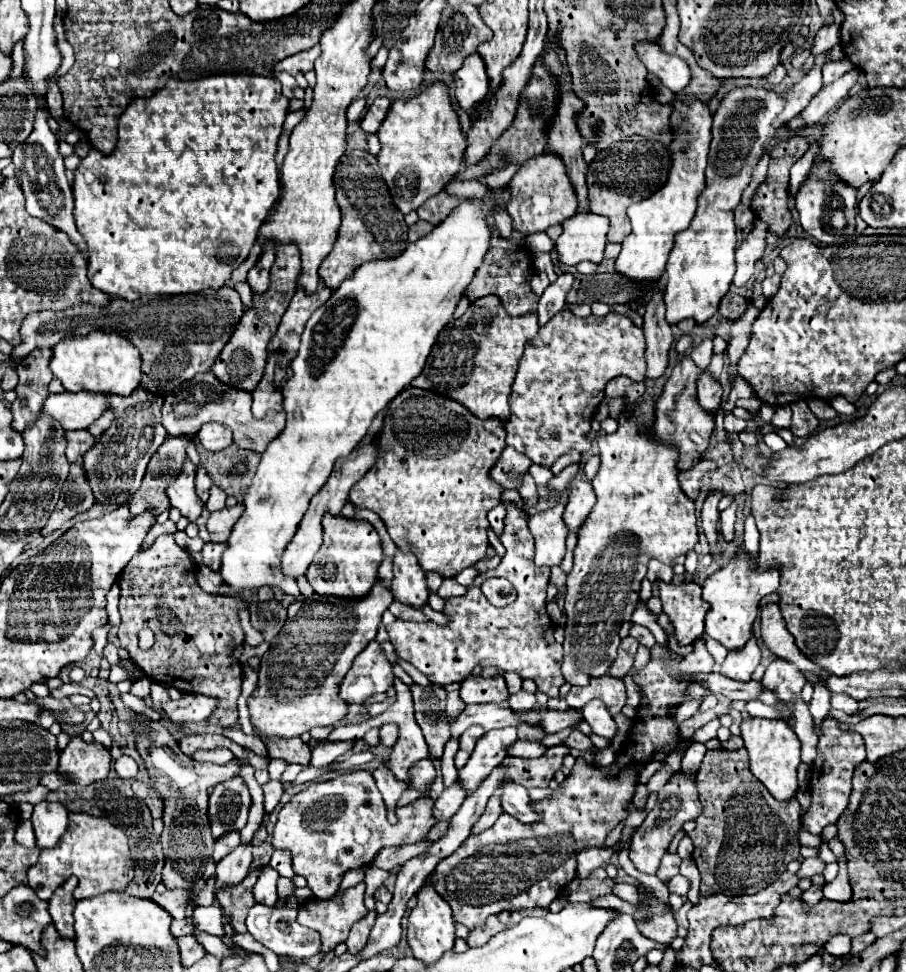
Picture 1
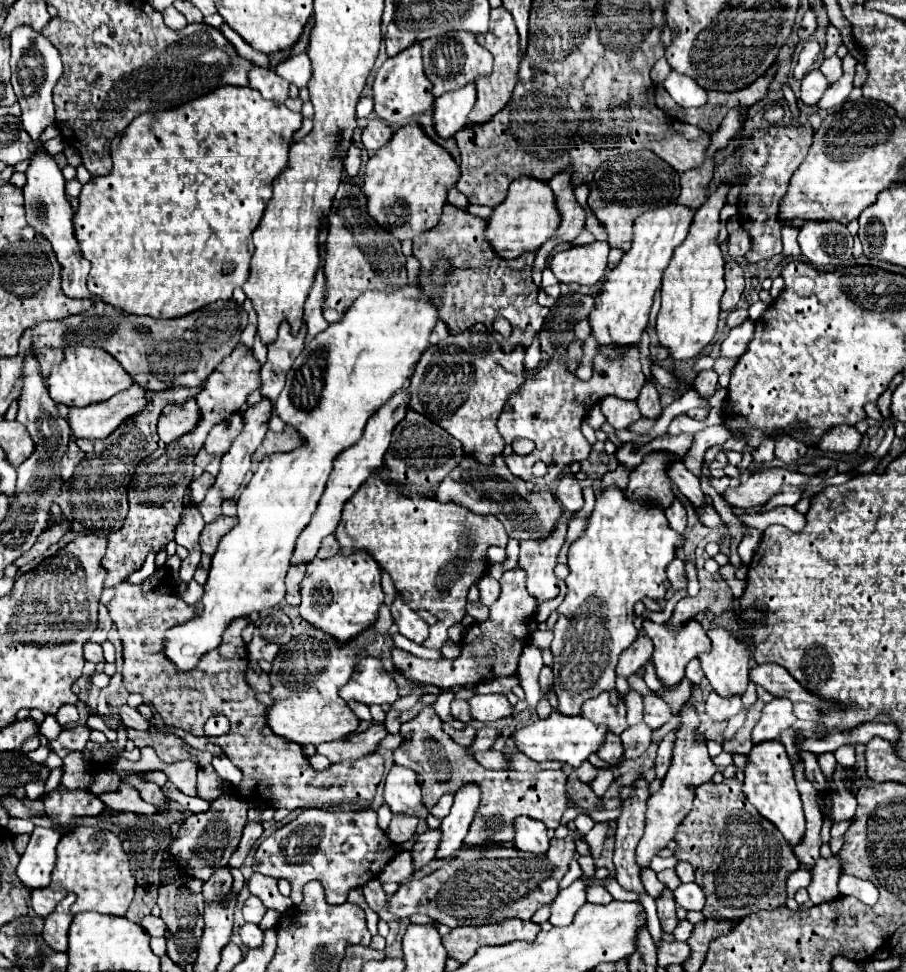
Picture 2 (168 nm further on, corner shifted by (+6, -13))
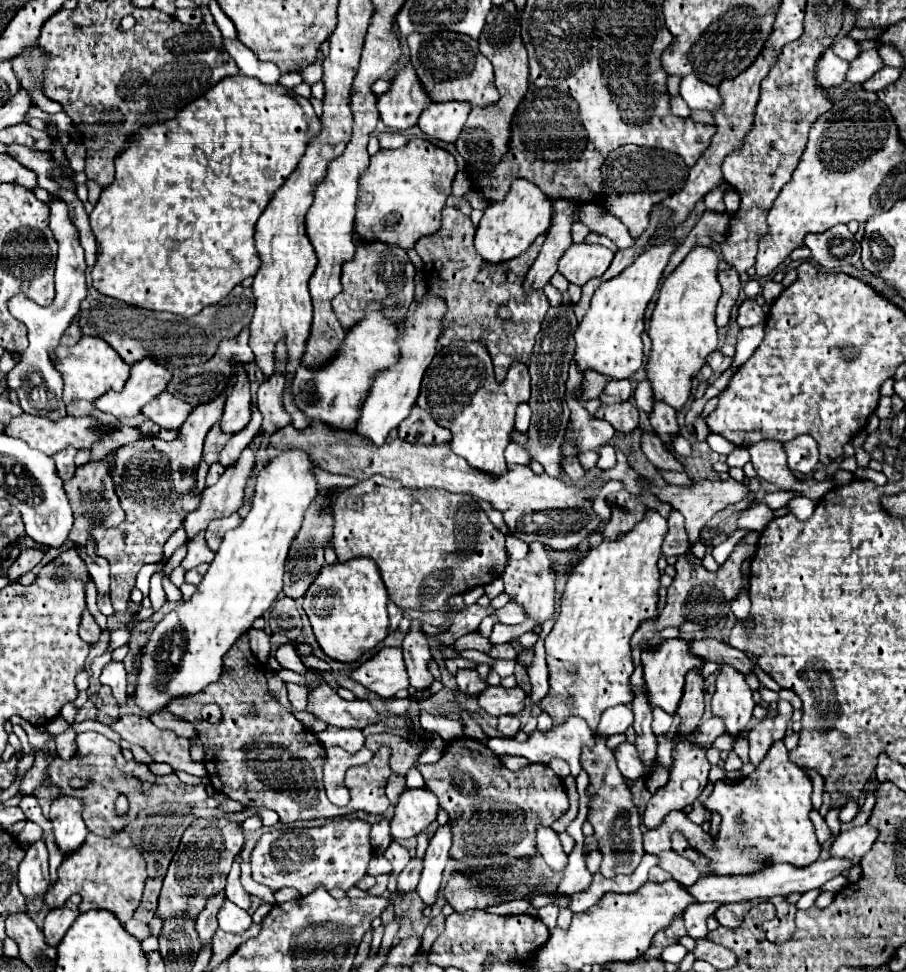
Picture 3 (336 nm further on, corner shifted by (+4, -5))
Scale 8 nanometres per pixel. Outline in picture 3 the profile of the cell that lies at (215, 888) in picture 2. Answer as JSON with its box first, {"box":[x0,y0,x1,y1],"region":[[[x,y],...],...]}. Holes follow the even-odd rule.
{"box":[196,892,226,946],"region":[[[218,892],[216,896],[212,896],[206,902],[204,910],[196,918],[196,930],[198,930],[202,946],[210,944],[212,942],[212,934],[218,930],[218,912],[220,912],[220,906],[224,904],[224,900],[226,900],[226,894]]]}

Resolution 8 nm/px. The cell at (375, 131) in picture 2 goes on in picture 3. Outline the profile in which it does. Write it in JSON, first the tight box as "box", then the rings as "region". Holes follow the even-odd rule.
{"box":[378,132,408,148],"region":[[[380,132],[378,142],[380,142],[382,148],[400,148],[408,140],[406,140],[404,134],[398,134],[398,132]]]}

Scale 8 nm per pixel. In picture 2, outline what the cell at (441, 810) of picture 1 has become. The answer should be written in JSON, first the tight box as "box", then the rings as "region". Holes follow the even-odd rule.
{"box":[410,830,440,872],"region":[[[426,830],[422,836],[416,838],[416,842],[410,850],[412,862],[414,862],[414,872],[424,868],[434,858],[438,842],[440,842],[440,830]]]}

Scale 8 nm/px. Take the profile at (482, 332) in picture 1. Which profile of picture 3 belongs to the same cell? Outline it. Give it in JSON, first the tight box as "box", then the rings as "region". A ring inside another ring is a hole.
{"box":[416,354,530,474],"region":[[[436,354],[424,374],[416,404],[430,412],[440,426],[452,430],[450,448],[454,454],[464,456],[474,468],[488,470],[490,474],[502,474],[506,470],[504,450],[508,446],[508,434],[514,430],[516,406],[528,398],[530,374],[528,366],[522,362],[512,362],[506,378],[498,382],[490,356],[482,358],[482,362],[466,362]]]}

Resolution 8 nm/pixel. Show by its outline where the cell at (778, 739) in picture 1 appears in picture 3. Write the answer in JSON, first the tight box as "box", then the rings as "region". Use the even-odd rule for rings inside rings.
{"box":[644,740,820,886],"region":[[[778,740],[772,744],[760,766],[756,766],[756,770],[748,778],[736,784],[726,784],[723,781],[714,784],[712,794],[704,801],[704,806],[712,807],[712,810],[718,810],[722,814],[722,824],[716,836],[712,836],[710,831],[689,830],[702,827],[689,821],[684,812],[672,812],[668,814],[660,830],[648,830],[644,834],[644,850],[650,854],[658,854],[660,866],[666,872],[670,872],[676,882],[684,886],[694,884],[700,878],[700,874],[692,866],[692,862],[672,851],[670,846],[672,830],[684,832],[684,836],[692,842],[692,846],[704,850],[704,854],[712,858],[714,874],[720,876],[756,872],[758,868],[762,868],[764,860],[770,860],[772,864],[792,862],[794,866],[808,866],[816,862],[820,856],[820,844],[816,840],[814,826],[808,818],[808,812],[812,808],[810,794],[812,794],[810,778],[800,766],[788,760],[788,750],[784,742]]]}

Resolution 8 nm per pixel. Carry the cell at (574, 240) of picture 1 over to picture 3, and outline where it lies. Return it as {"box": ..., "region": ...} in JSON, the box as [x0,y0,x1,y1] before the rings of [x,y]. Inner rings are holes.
{"box":[558,244,614,286],"region":[[[572,244],[558,262],[558,272],[572,284],[584,286],[590,278],[602,276],[610,262],[614,258],[614,252],[602,244]]]}

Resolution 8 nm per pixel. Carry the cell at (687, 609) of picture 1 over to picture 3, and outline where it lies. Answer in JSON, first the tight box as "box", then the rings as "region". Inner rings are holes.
{"box":[642,638,706,714],"region":[[[670,638],[670,640],[662,640],[662,642],[652,644],[646,650],[642,650],[642,666],[644,666],[644,680],[646,680],[646,686],[650,692],[650,706],[662,706],[670,714],[676,712],[676,706],[682,696],[682,688],[684,688],[684,676],[690,670],[694,670],[706,662],[704,658],[698,658],[696,654],[692,654],[690,644],[692,644],[690,640]]]}

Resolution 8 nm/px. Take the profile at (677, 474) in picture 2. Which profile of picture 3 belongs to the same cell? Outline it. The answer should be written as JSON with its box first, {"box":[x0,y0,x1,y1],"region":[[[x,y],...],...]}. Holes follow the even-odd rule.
{"box":[642,434,686,472],"region":[[[642,434],[642,452],[646,458],[658,468],[658,470],[674,470],[674,472],[686,472],[686,466],[670,452],[664,442],[654,434]]]}

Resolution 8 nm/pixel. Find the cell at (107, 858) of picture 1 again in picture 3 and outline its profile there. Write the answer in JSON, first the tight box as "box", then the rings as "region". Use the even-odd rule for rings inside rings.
{"box":[44,830,146,922],"region":[[[124,830],[116,832],[112,838],[88,834],[80,850],[74,850],[72,854],[64,856],[58,868],[58,880],[44,894],[44,902],[50,908],[60,908],[72,894],[80,894],[80,912],[86,912],[90,908],[104,908],[114,912],[120,922],[126,922],[132,918],[134,910],[140,904],[144,882],[146,864]]]}

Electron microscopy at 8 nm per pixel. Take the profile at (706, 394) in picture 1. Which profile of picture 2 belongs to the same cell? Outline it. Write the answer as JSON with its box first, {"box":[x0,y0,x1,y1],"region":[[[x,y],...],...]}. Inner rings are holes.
{"box":[694,370,718,398],"region":[[[702,370],[694,380],[694,388],[702,398],[708,398],[718,388],[718,374],[714,370]]]}

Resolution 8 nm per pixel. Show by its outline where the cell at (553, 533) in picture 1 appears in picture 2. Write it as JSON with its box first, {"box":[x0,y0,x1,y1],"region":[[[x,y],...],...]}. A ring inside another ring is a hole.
{"box":[518,520,566,604],"region":[[[560,520],[546,540],[522,540],[518,566],[526,572],[526,588],[538,604],[558,596],[558,580],[554,576],[556,556],[566,540],[566,522]]]}

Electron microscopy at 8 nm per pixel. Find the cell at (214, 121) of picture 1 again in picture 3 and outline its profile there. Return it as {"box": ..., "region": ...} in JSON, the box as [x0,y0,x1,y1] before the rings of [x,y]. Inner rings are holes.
{"box":[90,74,320,318],"region":[[[242,74],[220,80],[204,96],[200,96],[194,102],[190,102],[188,106],[184,106],[176,114],[176,118],[166,120],[162,124],[156,122],[156,124],[142,126],[138,136],[128,144],[128,148],[124,148],[114,159],[114,181],[106,188],[102,188],[100,200],[94,204],[94,210],[90,214],[90,224],[92,224],[92,232],[96,236],[96,246],[98,246],[98,258],[92,268],[94,288],[104,296],[112,296],[112,298],[122,300],[132,306],[140,306],[140,308],[148,308],[148,310],[164,310],[164,312],[180,314],[186,318],[198,314],[204,306],[208,306],[212,302],[220,302],[236,284],[240,284],[244,278],[254,276],[258,272],[260,258],[254,248],[256,220],[264,212],[272,194],[286,182],[286,178],[298,166],[308,140],[314,138],[318,134],[318,130],[320,130],[320,120],[316,118],[308,100],[298,98],[296,94],[292,94],[292,90],[288,90],[284,86],[264,86],[262,82],[256,82],[256,78],[248,78]]]}

